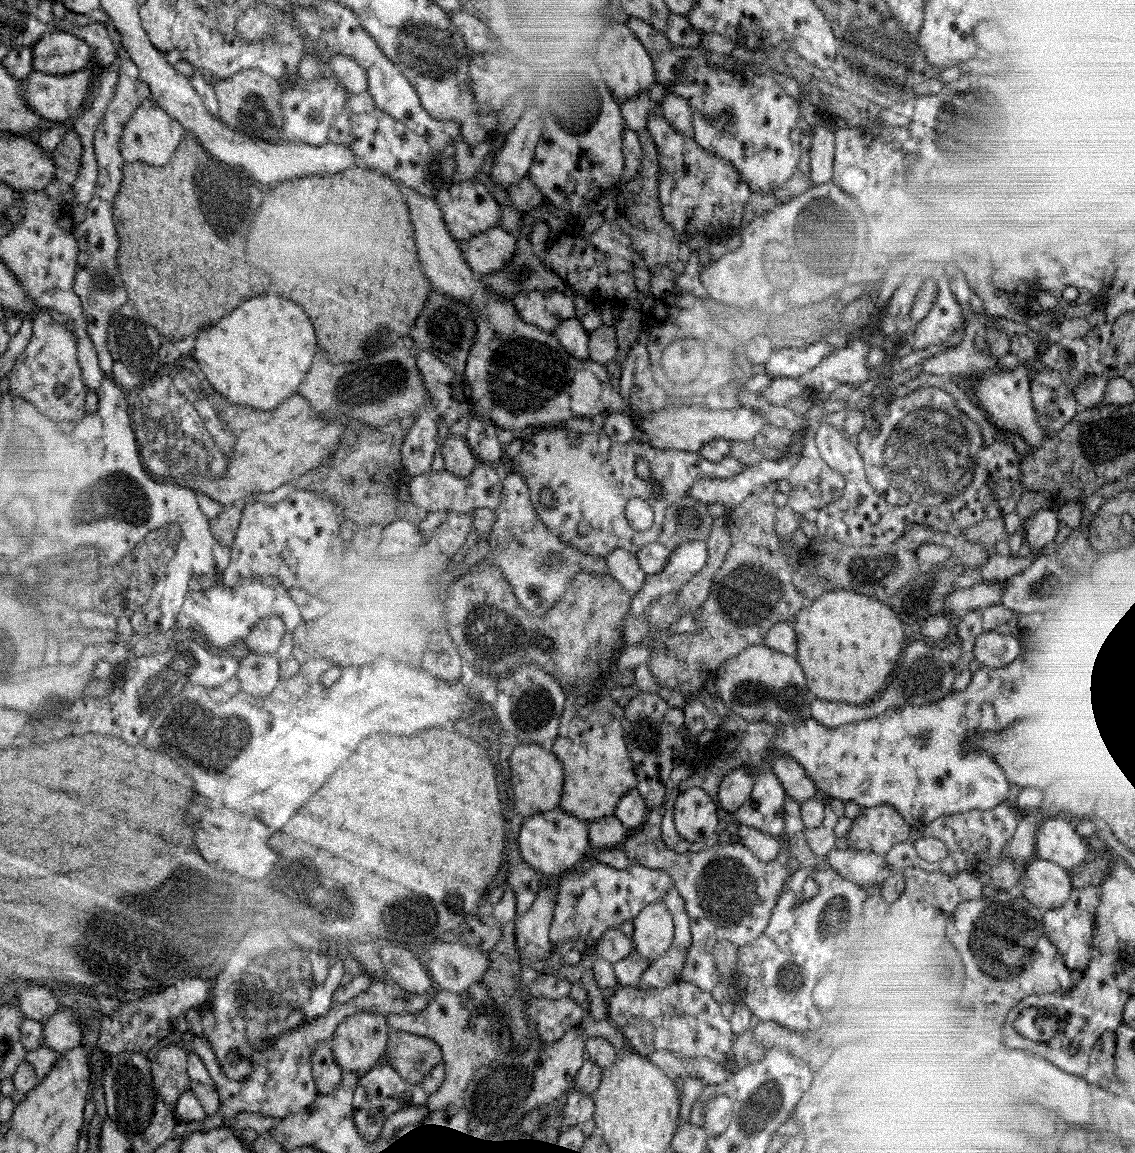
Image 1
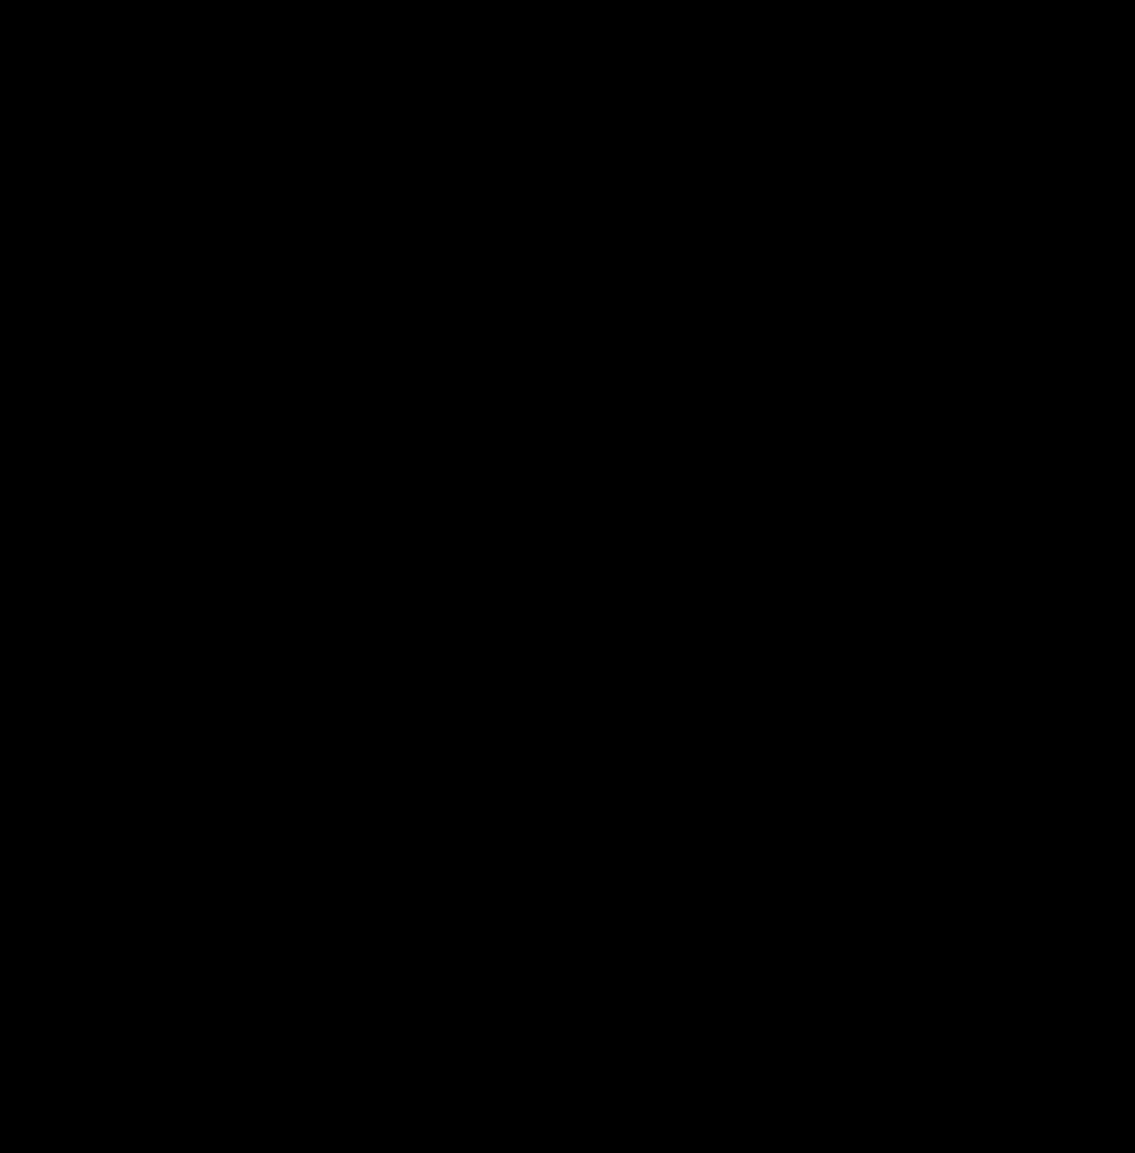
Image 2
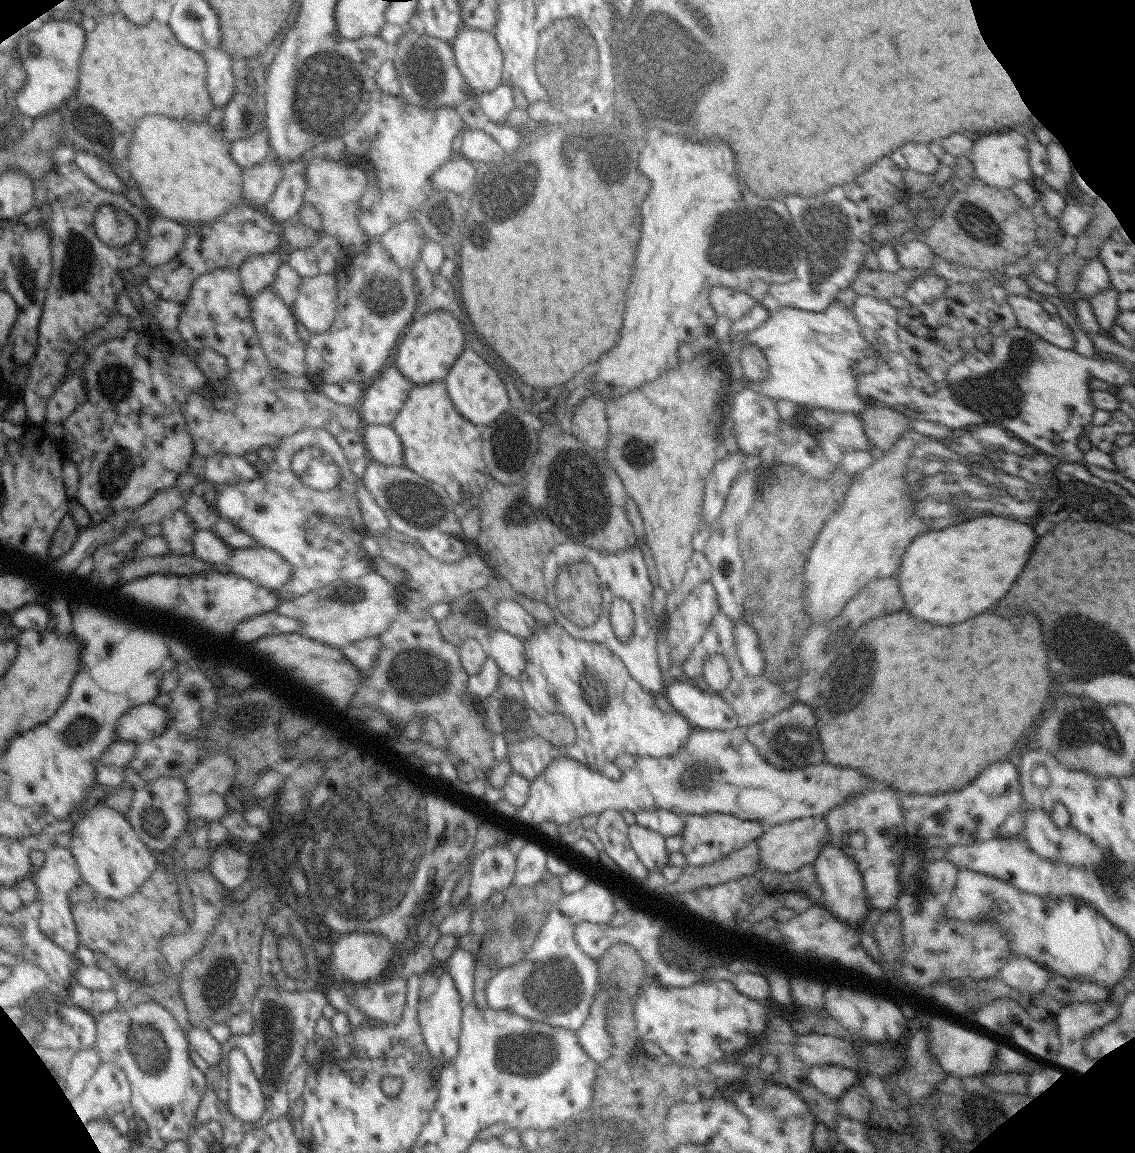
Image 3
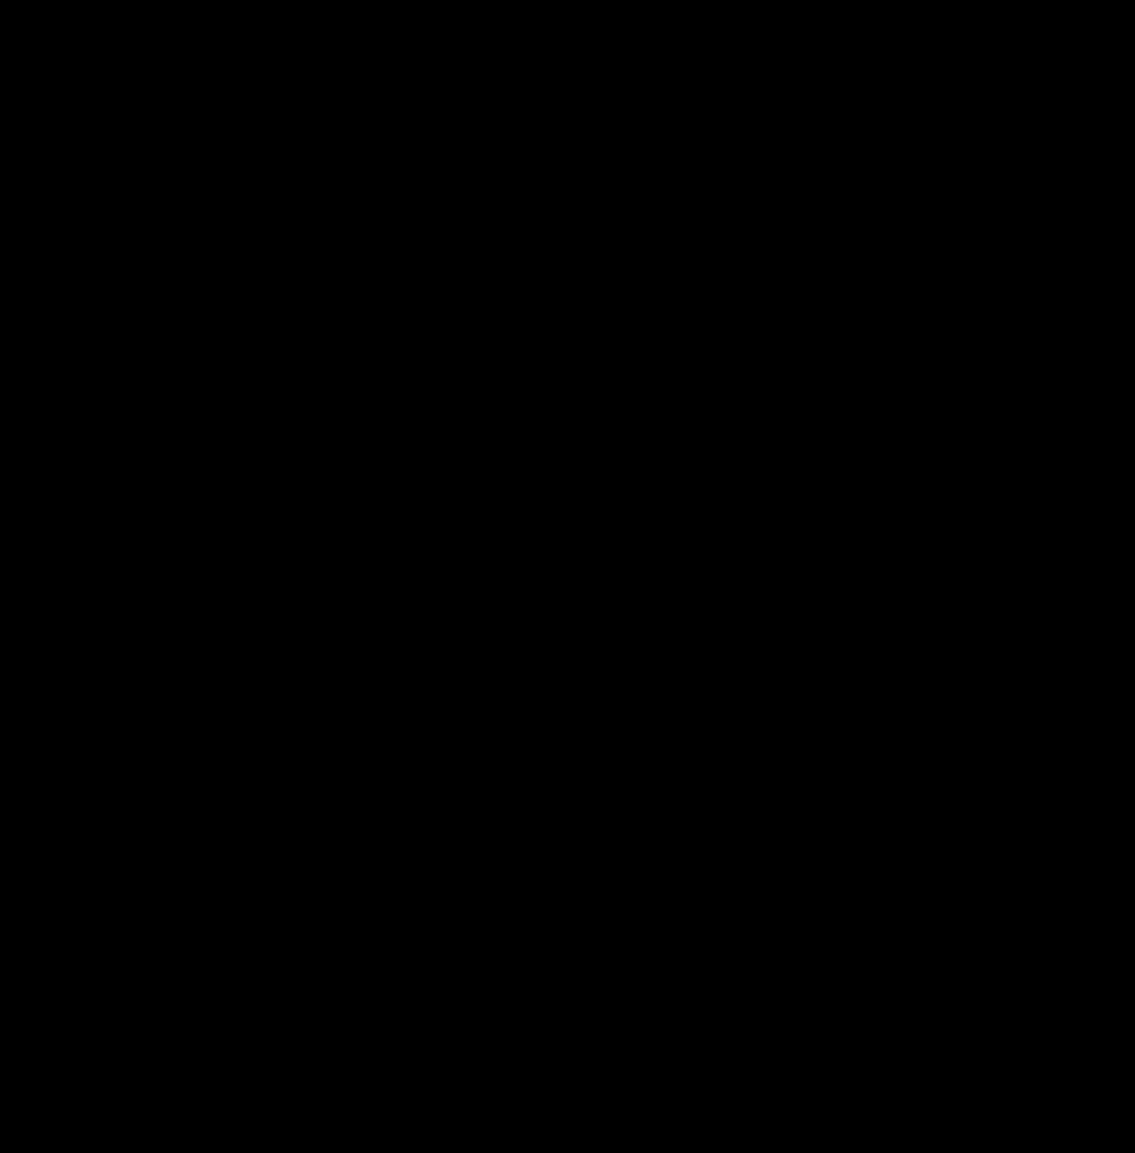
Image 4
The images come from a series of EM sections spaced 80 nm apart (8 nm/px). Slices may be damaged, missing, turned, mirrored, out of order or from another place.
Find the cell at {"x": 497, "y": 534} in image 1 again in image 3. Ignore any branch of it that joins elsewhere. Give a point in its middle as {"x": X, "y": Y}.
{"x": 642, "y": 660}

